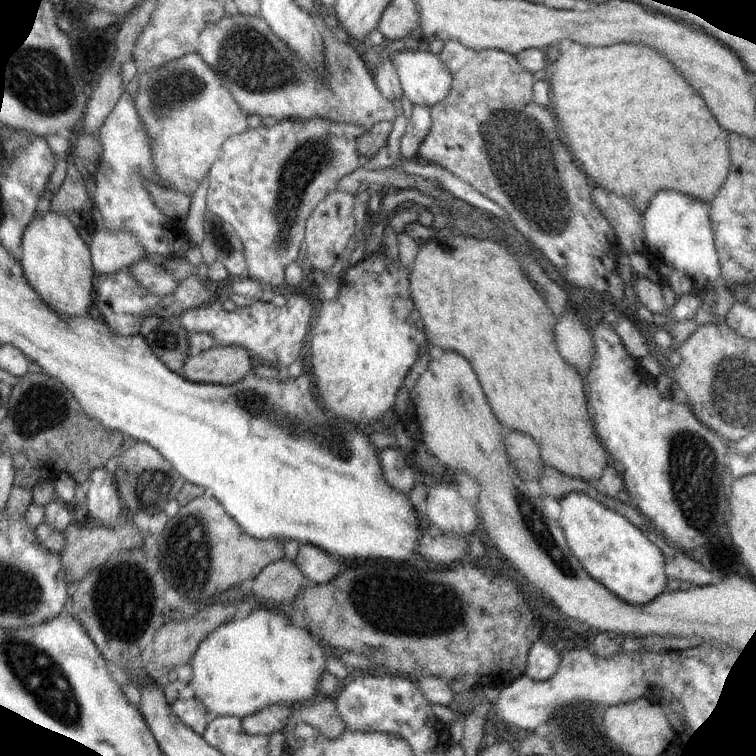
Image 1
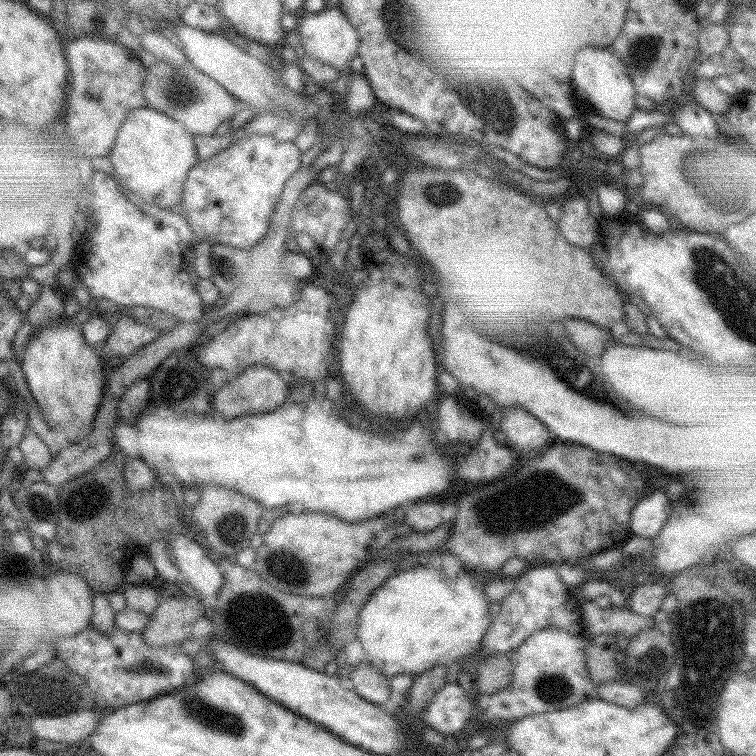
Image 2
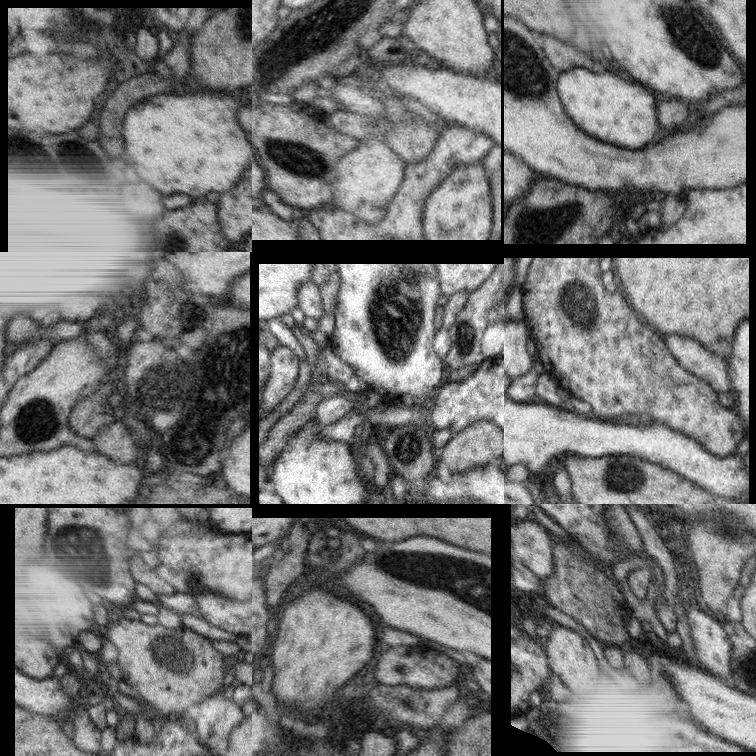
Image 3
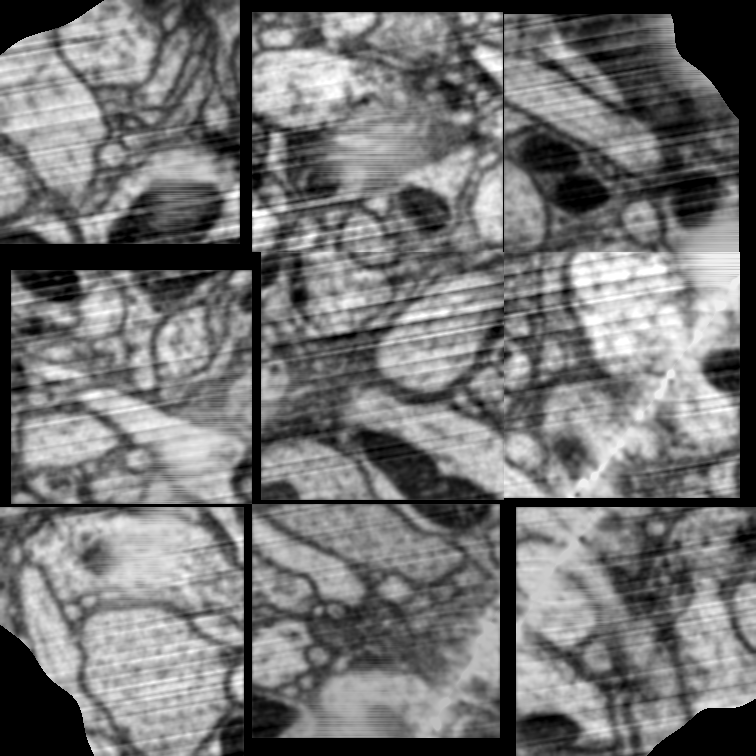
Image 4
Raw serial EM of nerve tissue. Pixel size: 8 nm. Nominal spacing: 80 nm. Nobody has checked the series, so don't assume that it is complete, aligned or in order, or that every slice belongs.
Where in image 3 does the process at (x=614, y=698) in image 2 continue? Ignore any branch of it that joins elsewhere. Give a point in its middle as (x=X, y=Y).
(x=112, y=439)

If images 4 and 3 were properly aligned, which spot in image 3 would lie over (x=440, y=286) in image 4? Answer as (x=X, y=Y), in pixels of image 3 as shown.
(x=271, y=695)

